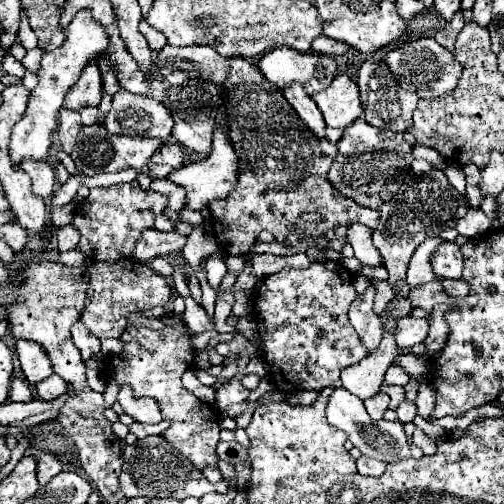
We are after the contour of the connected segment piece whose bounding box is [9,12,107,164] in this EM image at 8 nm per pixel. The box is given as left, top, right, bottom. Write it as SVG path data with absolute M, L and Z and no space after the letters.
M79 12L67 28L63 46L55 48L53 52L43 54L41 68L37 72L39 84L37 84L37 88L33 90L33 94L29 98L25 116L13 126L13 134L11 134L11 142L9 142L9 154L11 154L15 164L19 164L23 158L45 160L45 156L49 154L51 144L53 144L51 136L55 132L57 112L63 104L65 94L79 80L79 76L81 76L83 68L87 66L87 62L95 54L99 54L99 50L103 50L105 44L107 44L107 36L105 36L105 30L101 28L101 24L97 24L93 20L93 16L89 16L89 12Z

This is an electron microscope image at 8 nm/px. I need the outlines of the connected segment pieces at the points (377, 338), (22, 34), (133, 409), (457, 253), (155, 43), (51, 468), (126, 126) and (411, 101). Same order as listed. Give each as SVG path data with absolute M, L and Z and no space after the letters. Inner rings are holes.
M369 286L361 296L357 296L351 306L349 306L349 320L357 334L361 336L363 344L369 348L377 348L383 336L383 322L381 318L373 312L373 298L375 298L375 288Z
M21 8L20 26L17 32L17 39L21 42L26 50L30 50L37 46L37 37L28 23L26 12Z
M121 388L117 400L125 408L125 414L129 414L137 422L157 424L163 420L157 402L153 398L135 398L131 388Z
M455 242L441 244L431 264L437 278L461 278L461 270L463 270L461 248Z
M145 20L139 24L139 32L147 38L147 44L149 44L149 48L151 50L161 50L165 44L167 44L167 38L165 38L165 34L161 34L159 30L155 30L155 28L151 28Z
M28 447L25 450L24 455L33 455L39 458L39 466L37 466L37 478L39 478L39 484L47 484L55 474L59 474L63 468L61 468L61 462L45 452L45 450L38 450L33 447Z
M119 90L113 94L113 108L107 114L109 132L125 132L127 136L149 136L167 140L173 128L169 110L147 96Z
M389 44L387 48L379 48L379 52L371 54L371 56L361 56L361 64L353 66L351 62L351 72L355 76L355 82L359 84L359 92L361 92L361 104L365 110L365 120L369 124L375 124L377 128L391 128L391 130L399 130L399 132L407 132L411 126L411 116L413 110L419 102L417 92L413 90L403 90L401 84L397 82L397 76L393 76L391 68L385 68L385 56L389 54L389 50L397 48L397 44Z

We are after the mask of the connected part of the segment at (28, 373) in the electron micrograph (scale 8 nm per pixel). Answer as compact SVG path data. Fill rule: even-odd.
M15 340L15 352L29 384L37 384L39 380L45 380L45 376L53 374L49 358L45 356L45 352L41 352L41 348L37 348L37 344L27 340Z

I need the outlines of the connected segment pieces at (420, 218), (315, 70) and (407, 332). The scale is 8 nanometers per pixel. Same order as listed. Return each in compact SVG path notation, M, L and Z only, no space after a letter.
M431 170L425 174L409 174L399 188L399 194L393 196L387 204L379 208L381 224L373 230L373 244L383 256L383 264L389 272L389 284L405 282L407 264L415 248L431 236L439 236L443 230L453 228L459 218L467 214L467 200L457 198L457 190L449 184L445 172Z
M275 48L259 58L259 68L269 78L271 84L277 84L281 90L287 82L301 82L307 94L321 92L337 76L339 64L335 58L317 52L293 52L291 48Z
M399 318L397 326L395 326L395 346L399 352L409 352L415 344L423 342L427 338L427 328L429 328L429 320L421 320L421 318Z

